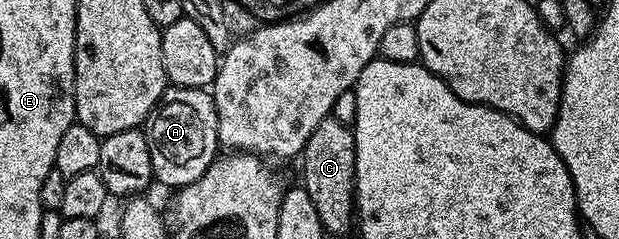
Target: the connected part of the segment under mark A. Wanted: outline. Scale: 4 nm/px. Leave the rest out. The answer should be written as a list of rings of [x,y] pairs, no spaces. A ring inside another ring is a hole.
[[[170,86],[146,117],[144,133],[152,156],[154,177],[160,183],[181,188],[200,180],[207,168],[219,157],[218,113],[209,89]]]

